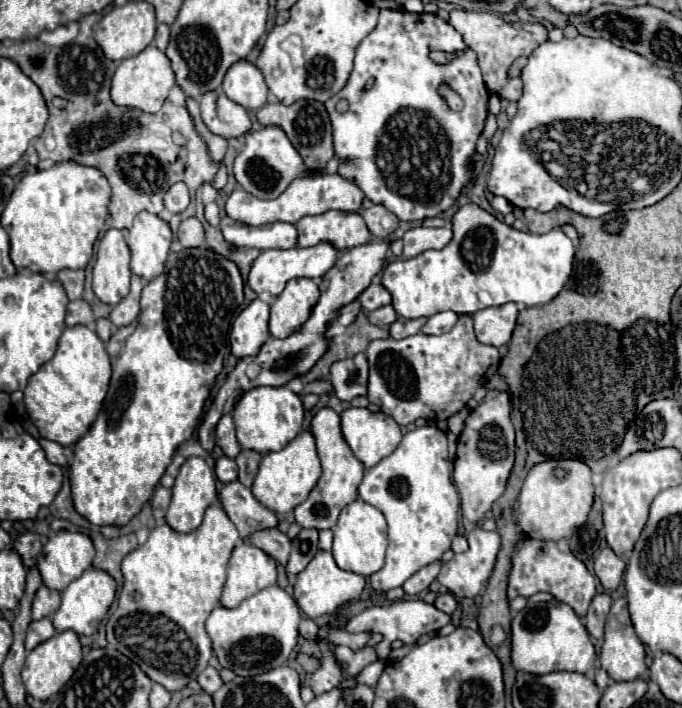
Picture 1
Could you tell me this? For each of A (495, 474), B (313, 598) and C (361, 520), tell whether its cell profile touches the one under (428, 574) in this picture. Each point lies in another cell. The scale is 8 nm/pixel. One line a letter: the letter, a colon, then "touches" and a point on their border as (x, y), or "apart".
A: apart
B: apart
C: apart

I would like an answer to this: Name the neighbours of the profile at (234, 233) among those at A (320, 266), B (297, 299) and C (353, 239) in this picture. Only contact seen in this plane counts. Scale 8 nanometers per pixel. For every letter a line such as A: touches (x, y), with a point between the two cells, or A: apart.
A: touches (280, 248)
B: apart
C: touches (297, 233)

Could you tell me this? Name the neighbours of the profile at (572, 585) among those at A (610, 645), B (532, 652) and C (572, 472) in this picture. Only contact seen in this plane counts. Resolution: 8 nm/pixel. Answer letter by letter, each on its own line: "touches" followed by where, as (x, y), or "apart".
A: apart
B: touches (571, 608)
C: touches (546, 540)

